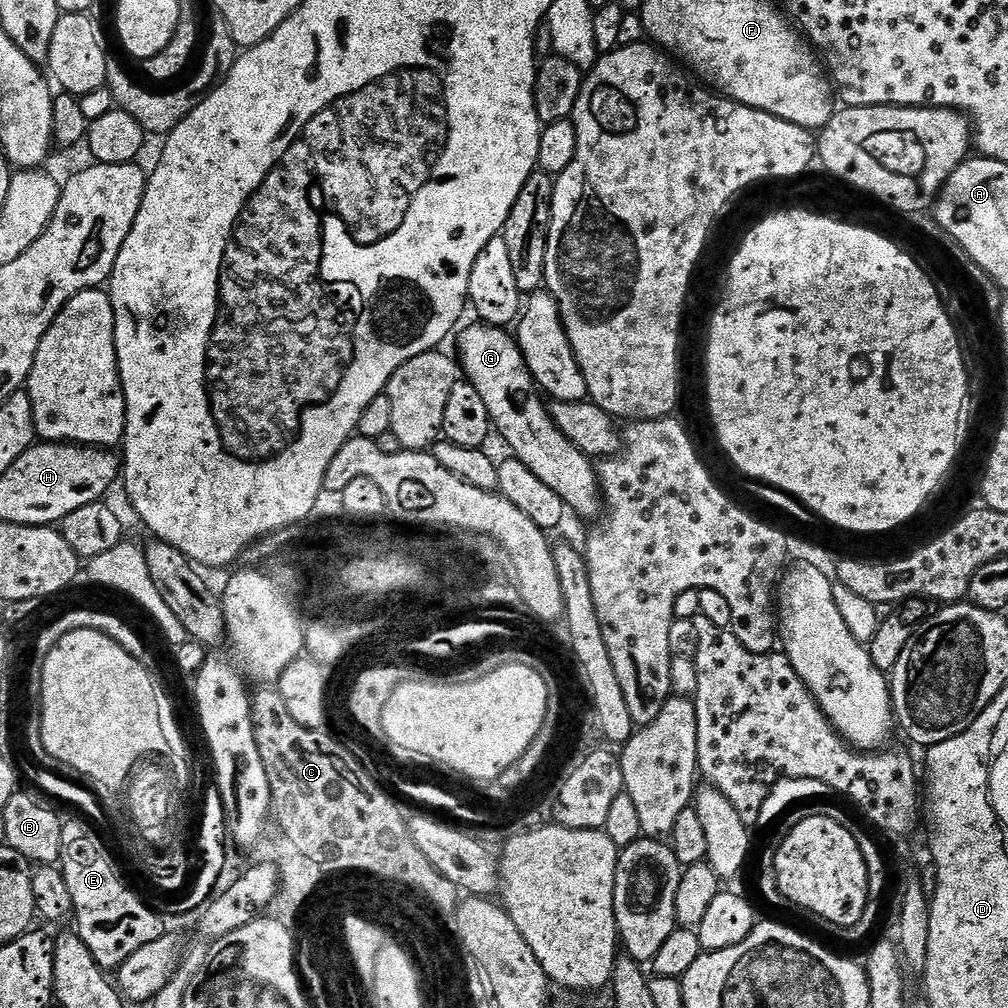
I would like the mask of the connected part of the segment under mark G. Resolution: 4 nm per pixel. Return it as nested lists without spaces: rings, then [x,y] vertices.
[[[475,323],[460,336],[458,364],[468,383],[482,394],[482,402],[486,402],[486,410],[490,410],[498,436],[500,432],[515,459],[530,466],[536,477],[542,478],[542,482],[562,498],[565,509],[572,511],[573,508],[580,516],[599,517],[602,493],[597,469],[590,457],[582,454],[553,422],[549,405],[537,389],[515,335],[493,324]]]

